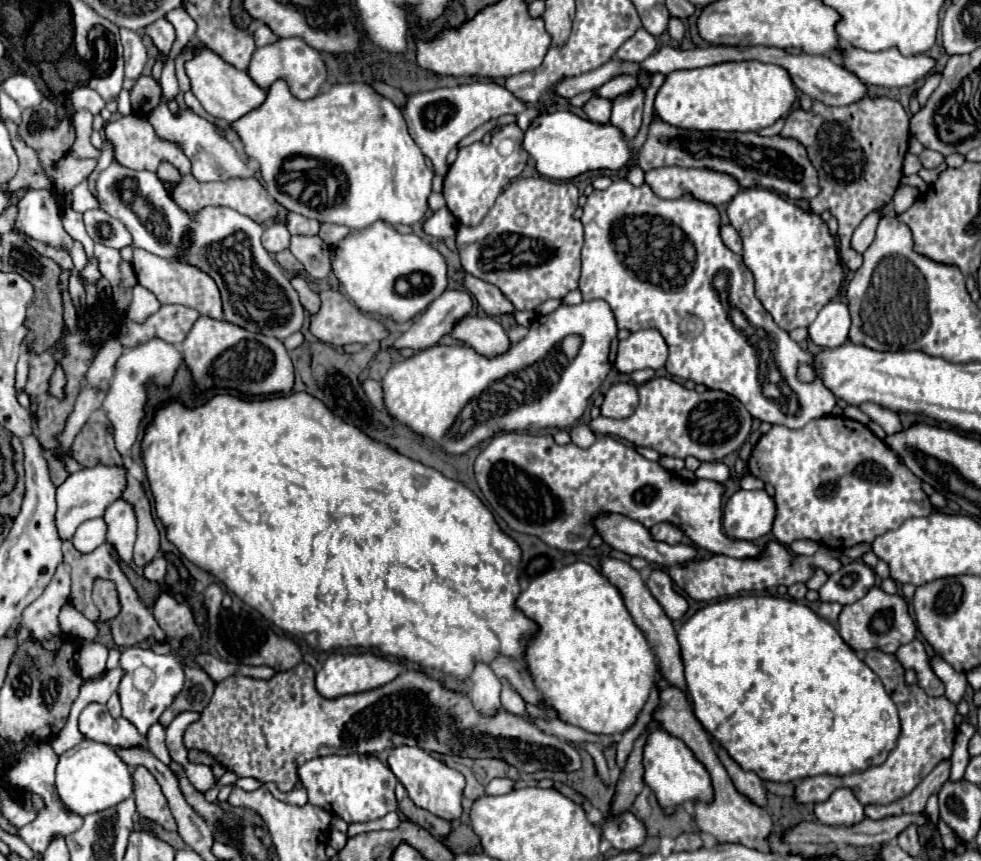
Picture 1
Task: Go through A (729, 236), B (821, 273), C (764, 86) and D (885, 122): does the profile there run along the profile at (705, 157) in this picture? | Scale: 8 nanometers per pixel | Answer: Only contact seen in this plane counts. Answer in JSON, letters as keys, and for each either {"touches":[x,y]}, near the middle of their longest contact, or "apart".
{"A":"apart","B":{"touches":[771,190]},"C":{"touches":[702,130]},"D":{"touches":[810,161]}}

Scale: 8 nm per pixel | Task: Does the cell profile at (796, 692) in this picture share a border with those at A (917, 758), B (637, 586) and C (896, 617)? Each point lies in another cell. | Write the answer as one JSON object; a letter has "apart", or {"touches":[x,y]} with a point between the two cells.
{"A":{"touches":[896,738]},"B":{"touches":[680,658]},"C":{"touches":[844,641]}}

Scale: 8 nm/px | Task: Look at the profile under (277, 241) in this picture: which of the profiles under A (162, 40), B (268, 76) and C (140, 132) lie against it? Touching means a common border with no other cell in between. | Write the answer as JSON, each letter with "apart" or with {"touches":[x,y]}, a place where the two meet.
{"A":"apart","B":"apart","C":"apart"}

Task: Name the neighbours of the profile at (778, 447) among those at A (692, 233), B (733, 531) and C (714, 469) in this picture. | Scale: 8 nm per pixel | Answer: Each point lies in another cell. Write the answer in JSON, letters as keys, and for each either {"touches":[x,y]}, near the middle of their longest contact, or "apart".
{"A":{"touches":[803,425]},"B":{"touches":[774,516]},"C":"apart"}

